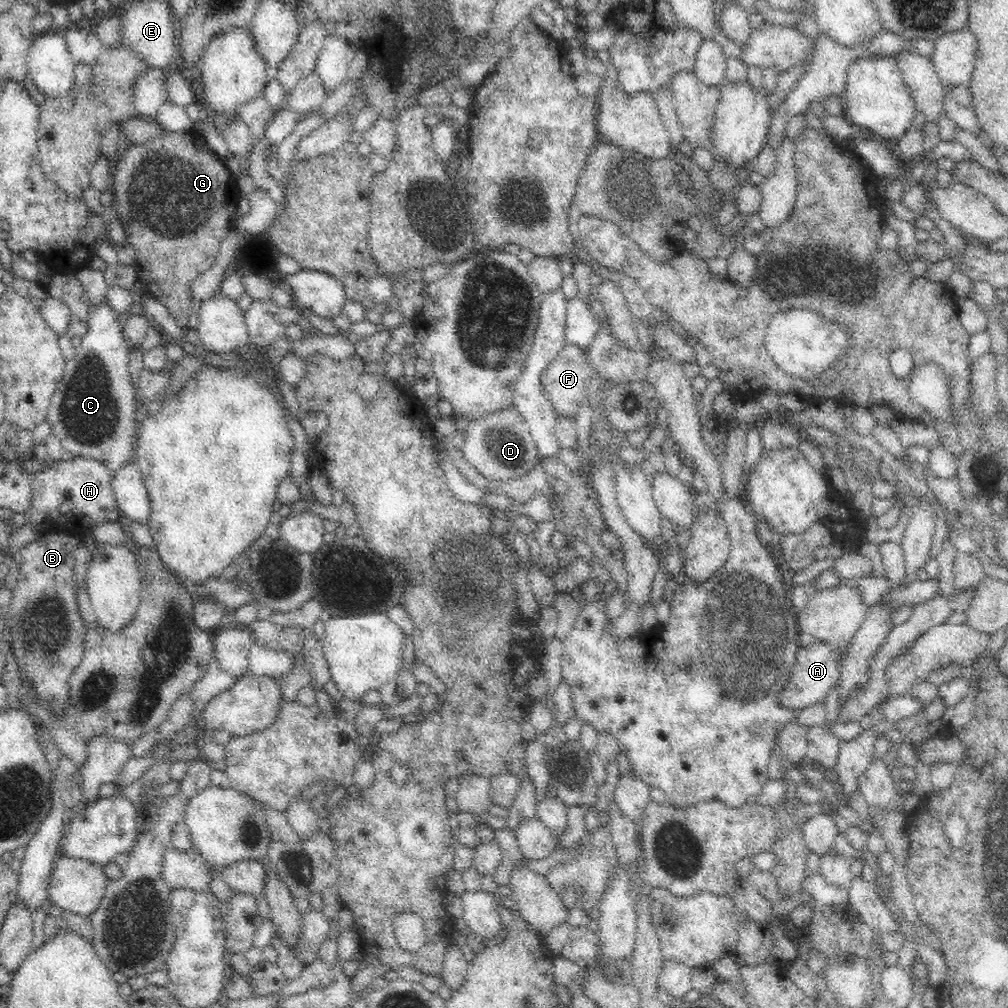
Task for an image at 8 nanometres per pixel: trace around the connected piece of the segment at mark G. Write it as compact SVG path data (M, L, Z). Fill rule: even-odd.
M165 131L165 133L159 138L145 142L144 144L129 144L121 155L115 158L114 165L111 170L110 190L114 195L114 210L124 225L127 242L129 247L135 248L137 253L134 267L137 272L137 278L141 286L146 290L148 294L156 297L171 314L171 317L175 319L175 322L184 330L188 328L189 317L191 316L191 306L194 303L192 296L192 290L190 289L192 283L202 274L206 272L216 260L216 256L219 254L220 242L226 238L227 234L234 228L235 220L238 218L237 206L239 200L242 197L237 185L237 179L232 176L231 170L223 162L223 159L218 157L208 146L205 139L201 137L192 137L189 132L186 133L173 133Z

